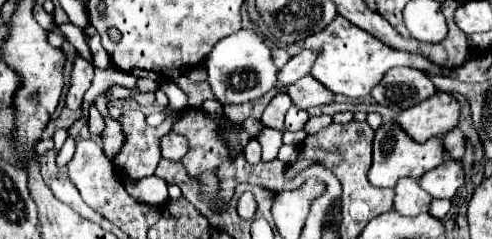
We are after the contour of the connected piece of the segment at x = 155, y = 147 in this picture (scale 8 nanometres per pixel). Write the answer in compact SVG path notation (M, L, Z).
M125 109L119 117L125 131L125 145L115 159L115 171L123 179L143 179L155 173L161 159L161 137L171 131L171 121L163 121L159 127L149 127L145 115L137 109Z

